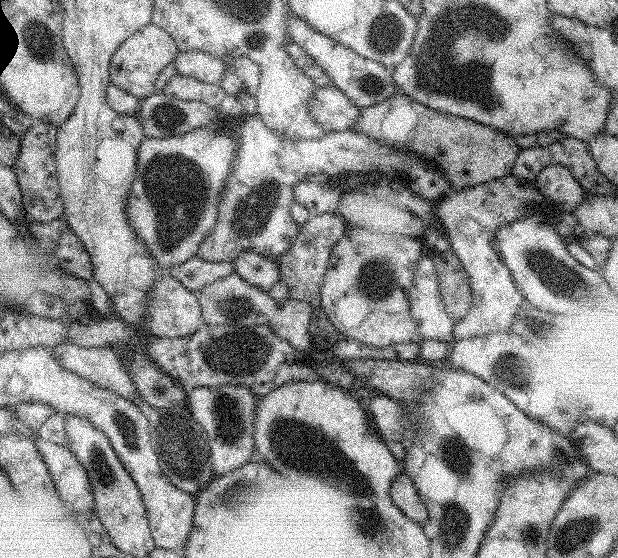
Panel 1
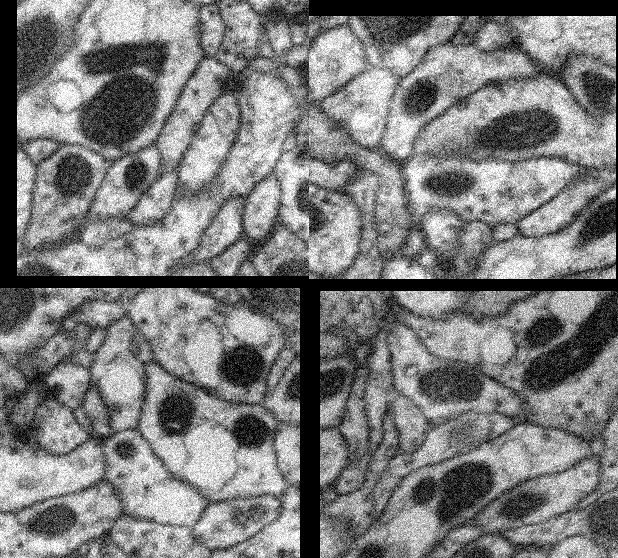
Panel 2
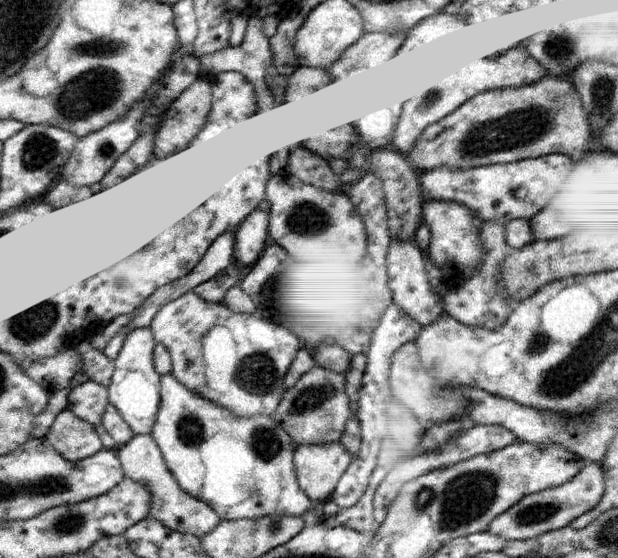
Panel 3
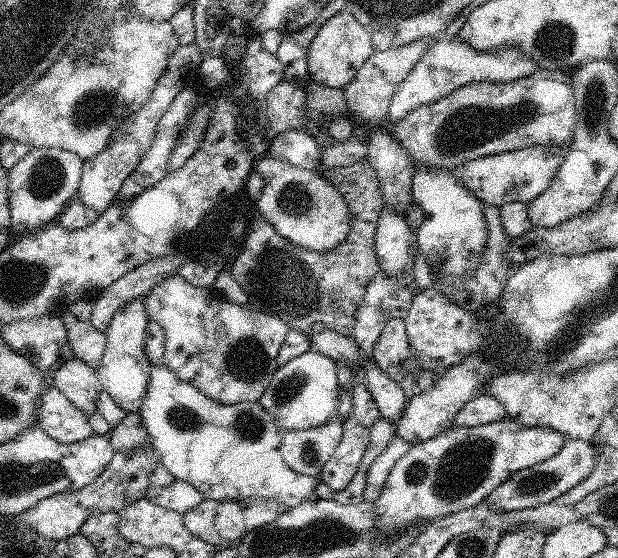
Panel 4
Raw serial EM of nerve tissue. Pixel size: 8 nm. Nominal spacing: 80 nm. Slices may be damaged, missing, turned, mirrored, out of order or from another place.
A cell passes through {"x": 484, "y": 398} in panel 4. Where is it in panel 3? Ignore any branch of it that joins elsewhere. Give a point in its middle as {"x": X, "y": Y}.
{"x": 474, "y": 441}

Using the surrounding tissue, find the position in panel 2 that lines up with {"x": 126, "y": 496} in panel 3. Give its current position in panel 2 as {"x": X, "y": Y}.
{"x": 110, "y": 489}

